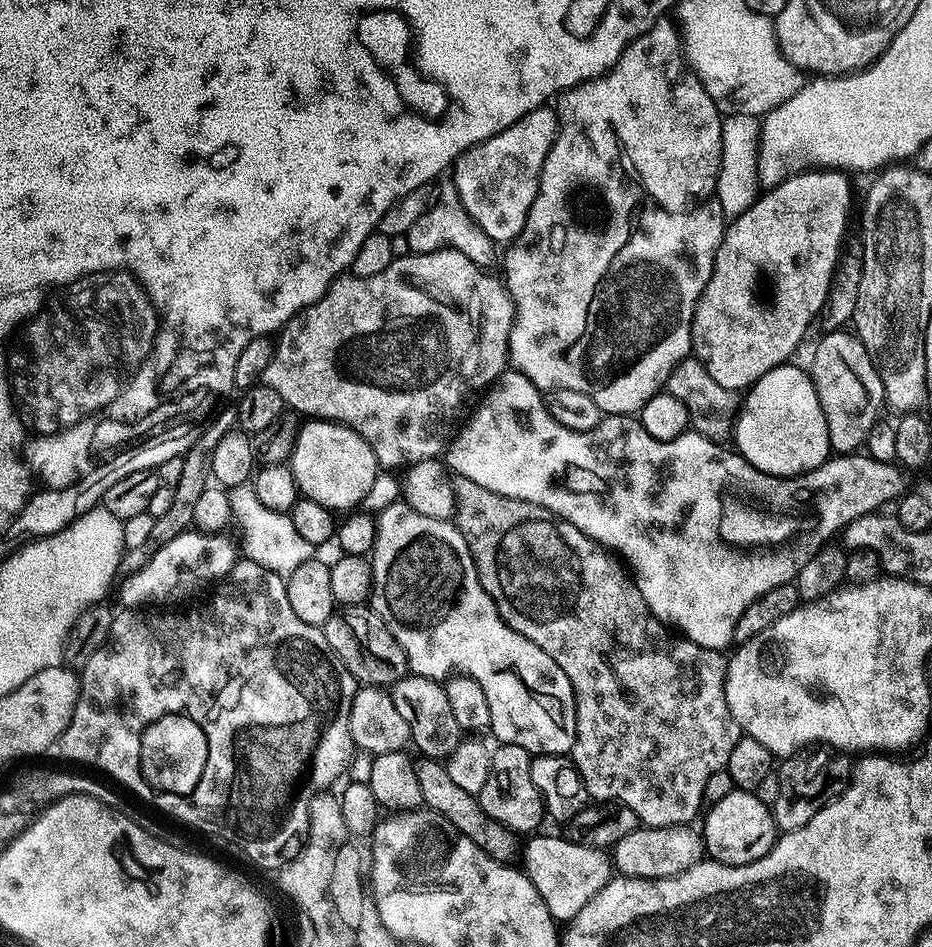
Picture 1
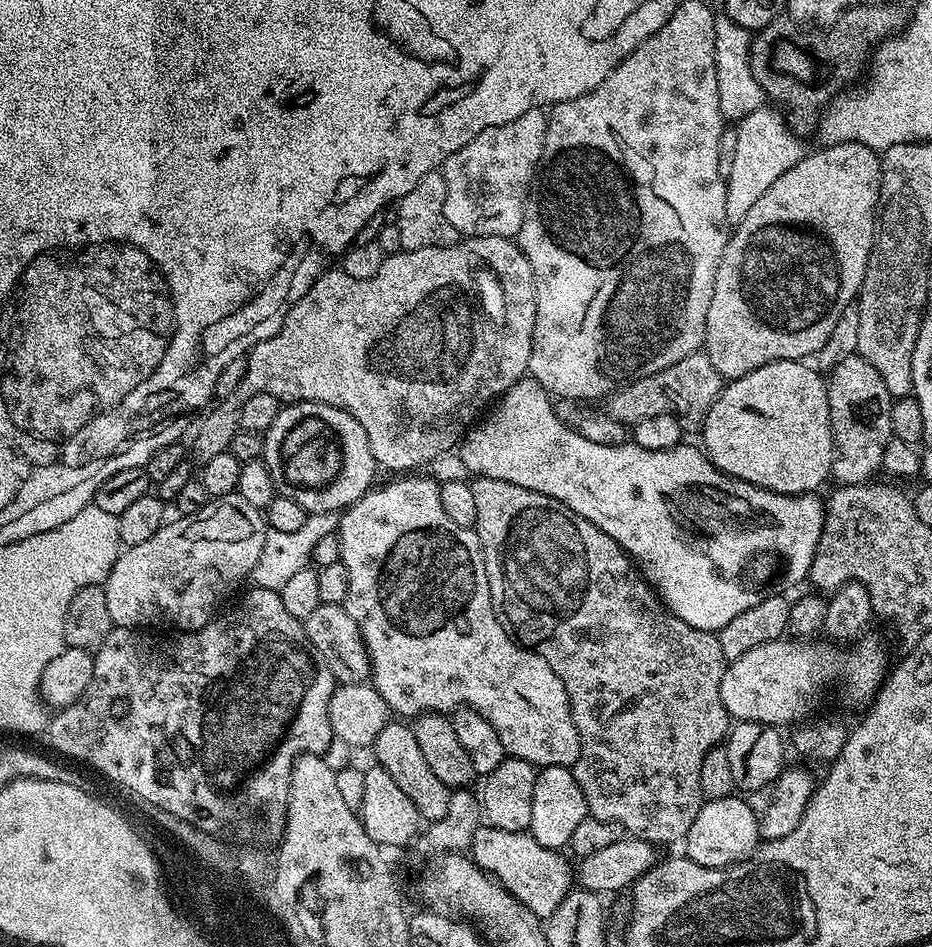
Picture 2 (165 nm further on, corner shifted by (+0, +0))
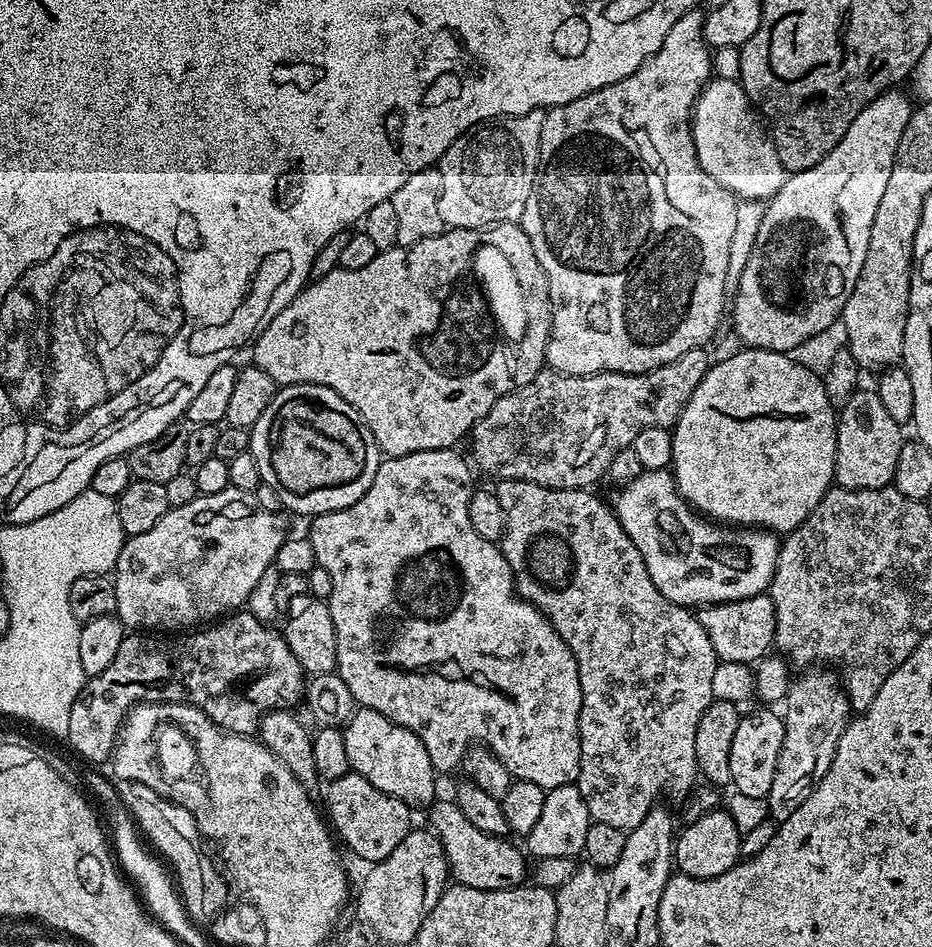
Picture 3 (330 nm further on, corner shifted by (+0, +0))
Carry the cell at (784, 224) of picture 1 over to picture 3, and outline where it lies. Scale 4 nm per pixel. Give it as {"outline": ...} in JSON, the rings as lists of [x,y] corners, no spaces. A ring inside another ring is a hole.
{"outline":[[[900,90],[883,92],[881,96],[871,100],[860,111],[858,118],[854,118],[854,122],[850,122],[850,130],[846,130],[846,134],[842,134],[842,142],[838,142],[838,146],[834,146],[834,150],[830,150],[830,154],[826,154],[826,158],[822,158],[822,162],[801,172],[791,173],[785,179],[782,190],[778,190],[778,194],[774,194],[772,199],[767,201],[762,227],[758,230],[758,242],[754,246],[750,262],[746,264],[746,270],[742,270],[742,278],[734,290],[733,296],[736,297],[733,300],[731,297],[730,300],[730,320],[732,316],[732,328],[736,331],[737,338],[741,340],[739,342],[741,345],[790,354],[799,344],[806,342],[806,338],[814,338],[814,334],[829,331],[835,325],[832,323],[835,320],[837,323],[843,317],[846,302],[850,298],[850,294],[858,282],[858,274],[862,274],[862,266],[866,262],[866,250],[870,246],[870,226],[874,226],[874,214],[878,214],[878,202],[882,202],[882,193],[886,191],[886,186],[890,182],[890,174],[896,165],[898,142],[902,142],[902,134],[910,122],[913,111],[914,104],[911,104],[900,93]]]}

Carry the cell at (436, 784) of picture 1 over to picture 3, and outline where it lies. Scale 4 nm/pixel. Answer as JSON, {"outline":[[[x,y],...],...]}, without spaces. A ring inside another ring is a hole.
{"outline":[[[357,707],[353,711],[347,724],[343,725],[342,731],[346,742],[346,758],[349,769],[362,774],[362,778],[366,778],[366,782],[370,782],[370,786],[378,786],[378,790],[406,802],[416,810],[419,810],[423,804],[431,805],[437,799],[436,779],[438,779],[438,773],[433,768],[430,754],[426,754],[426,746],[422,746],[418,734],[406,730],[406,726],[398,726],[390,718],[386,718],[386,714],[378,714],[378,710],[361,707]]]}

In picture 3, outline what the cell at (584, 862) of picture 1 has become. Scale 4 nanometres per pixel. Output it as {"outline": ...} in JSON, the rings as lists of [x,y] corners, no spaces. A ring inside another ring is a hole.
{"outline":[[[437,799],[431,805],[428,820],[431,831],[440,839],[444,856],[448,860],[448,871],[451,879],[467,887],[477,887],[478,890],[502,890],[514,888],[525,883],[530,872],[529,861],[524,861],[525,853],[511,844],[511,839],[503,836],[482,834],[478,826],[466,822],[466,814],[458,810],[458,806],[451,799]]]}

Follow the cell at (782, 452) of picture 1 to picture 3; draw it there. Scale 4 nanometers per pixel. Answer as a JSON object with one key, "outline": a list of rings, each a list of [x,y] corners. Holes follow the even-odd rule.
{"outline":[[[747,346],[739,349],[733,356],[720,360],[709,367],[706,378],[698,382],[694,394],[686,402],[682,414],[677,418],[671,429],[674,442],[674,454],[672,455],[672,467],[670,469],[676,478],[676,488],[681,496],[705,517],[716,522],[723,522],[728,526],[747,526],[749,528],[763,528],[777,534],[793,532],[822,502],[822,498],[833,487],[836,474],[836,422],[837,409],[832,407],[830,398],[824,389],[824,382],[819,376],[815,376],[806,366],[794,362],[791,355],[782,352],[771,352],[765,348],[750,348]]]}

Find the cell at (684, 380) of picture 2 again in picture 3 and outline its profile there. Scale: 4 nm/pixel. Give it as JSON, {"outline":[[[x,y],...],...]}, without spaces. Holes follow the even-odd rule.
{"outline":[[[704,348],[686,350],[682,358],[653,372],[599,372],[589,376],[567,376],[547,366],[526,386],[498,398],[494,406],[472,428],[472,456],[475,467],[497,481],[525,480],[547,488],[587,488],[599,482],[609,471],[612,459],[623,448],[632,447],[634,438],[650,426],[671,429],[682,414],[690,394],[706,378],[710,367]]]}

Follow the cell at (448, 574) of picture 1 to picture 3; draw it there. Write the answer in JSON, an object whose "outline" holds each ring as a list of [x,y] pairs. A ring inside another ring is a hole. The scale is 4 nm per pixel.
{"outline":[[[443,448],[381,459],[374,482],[370,482],[366,494],[362,494],[358,502],[337,512],[323,512],[311,521],[312,529],[307,529],[306,535],[314,546],[317,565],[325,568],[330,573],[330,582],[334,582],[334,590],[327,602],[330,618],[334,622],[336,671],[340,673],[342,682],[350,686],[352,699],[359,707],[378,710],[378,714],[386,714],[386,718],[398,726],[406,726],[406,730],[418,734],[437,773],[452,772],[455,768],[457,771],[463,765],[469,748],[483,746],[498,757],[515,779],[534,782],[534,786],[542,786],[546,790],[575,784],[580,769],[580,707],[584,701],[578,678],[578,662],[547,616],[517,596],[516,583],[503,552],[493,541],[482,538],[482,534],[478,534],[471,525],[473,469],[469,461],[464,461],[458,453],[451,448]]]}

